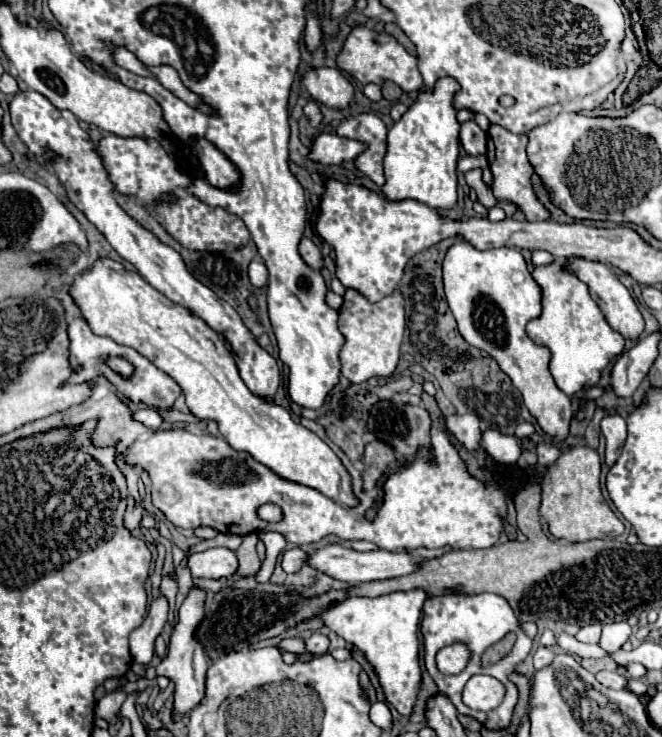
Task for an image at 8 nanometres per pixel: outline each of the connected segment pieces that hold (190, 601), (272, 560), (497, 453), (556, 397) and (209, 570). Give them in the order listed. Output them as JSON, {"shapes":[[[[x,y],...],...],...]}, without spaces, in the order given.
{"shapes":[[[[193,585],[189,589],[183,605],[179,607],[179,617],[171,633],[167,657],[157,665],[157,675],[165,675],[175,683],[175,709],[173,709],[175,719],[181,719],[189,709],[199,705],[205,693],[205,673],[209,669],[209,661],[205,655],[205,647],[201,645],[201,641],[195,639],[197,627],[205,619],[205,597],[207,597],[207,591],[203,587]]],[[[259,531],[257,537],[265,543],[267,553],[265,553],[263,569],[259,569],[259,573],[255,575],[255,579],[257,579],[259,583],[267,583],[269,577],[273,575],[273,571],[275,571],[277,557],[279,557],[279,553],[285,549],[287,541],[285,541],[285,537],[283,537],[281,533],[277,533],[277,531]]],[[[487,429],[483,433],[485,451],[503,467],[513,467],[521,455],[521,447],[515,435],[503,433],[499,429]]],[[[459,239],[445,255],[443,281],[449,307],[463,339],[497,359],[505,375],[521,391],[527,409],[541,429],[557,443],[563,443],[569,433],[571,403],[549,373],[551,351],[535,343],[525,331],[527,323],[541,315],[541,289],[527,271],[521,252],[513,247],[477,251]]],[[[215,547],[201,553],[191,553],[187,565],[193,577],[229,577],[237,569],[237,557],[227,547]]]]}

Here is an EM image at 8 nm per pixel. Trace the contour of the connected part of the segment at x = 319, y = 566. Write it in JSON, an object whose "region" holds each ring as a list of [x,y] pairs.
{"region":[[[327,545],[327,547],[311,553],[309,563],[321,573],[327,573],[339,581],[347,581],[347,583],[357,585],[357,583],[365,583],[365,581],[381,581],[381,579],[393,579],[393,577],[409,575],[409,573],[417,571],[423,561],[411,557],[407,551],[375,549],[375,551],[367,551],[367,553],[357,553],[357,551],[345,549],[341,545]]]}

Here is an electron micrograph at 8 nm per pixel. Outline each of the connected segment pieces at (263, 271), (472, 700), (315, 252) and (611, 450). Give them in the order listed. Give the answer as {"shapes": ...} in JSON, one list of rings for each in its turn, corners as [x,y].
{"shapes":[[[[253,259],[249,265],[249,279],[255,287],[263,287],[267,283],[267,267],[263,261]]],[[[473,675],[464,686],[463,702],[474,710],[497,709],[505,699],[505,685],[491,675]]],[[[307,237],[301,239],[301,245],[303,245],[303,259],[305,259],[305,263],[307,263],[309,267],[313,267],[313,269],[321,269],[323,259],[321,259],[319,247],[317,247],[313,241],[309,241]]],[[[605,415],[601,419],[601,433],[607,441],[605,461],[611,467],[617,461],[617,457],[621,455],[621,447],[623,447],[625,435],[627,435],[627,427],[625,427],[623,417],[621,415]]]]}

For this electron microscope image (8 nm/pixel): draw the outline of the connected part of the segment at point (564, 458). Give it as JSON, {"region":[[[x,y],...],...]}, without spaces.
{"region":[[[571,449],[561,455],[549,469],[541,483],[541,507],[539,513],[547,521],[549,531],[557,539],[565,539],[569,543],[589,541],[589,539],[605,539],[619,537],[625,527],[611,511],[607,501],[601,495],[599,487],[601,459],[595,449]]]}

